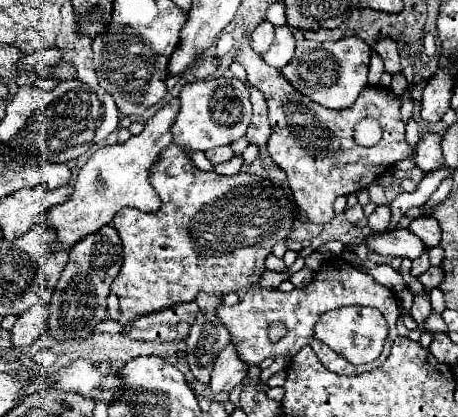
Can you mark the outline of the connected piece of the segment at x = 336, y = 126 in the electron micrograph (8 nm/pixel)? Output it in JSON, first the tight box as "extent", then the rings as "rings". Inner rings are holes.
{"extent":[236,42,412,222],"rings":[[[248,42],[240,46],[236,62],[246,70],[248,82],[256,86],[268,102],[268,120],[272,126],[268,152],[272,160],[286,172],[296,204],[310,222],[330,222],[334,218],[332,204],[338,196],[348,196],[368,188],[394,162],[410,158],[412,148],[406,142],[404,122],[400,120],[402,102],[392,94],[390,88],[366,86],[358,94],[354,106],[344,110],[330,110],[314,104],[312,100],[306,100],[306,96],[298,96],[298,92],[294,92],[294,88],[290,88],[290,84],[278,76],[278,70],[270,68]],[[366,116],[376,118],[384,130],[382,140],[372,148],[362,148],[352,138],[354,124]]]}

